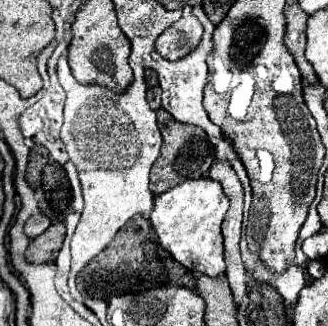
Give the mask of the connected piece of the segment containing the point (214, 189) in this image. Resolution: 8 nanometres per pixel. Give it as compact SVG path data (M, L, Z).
M195 178L185 180L163 194L157 194L149 220L159 238L159 244L179 264L197 274L219 276L225 272L221 222L225 218L227 208L229 198L225 196L219 182L215 182L213 178Z

